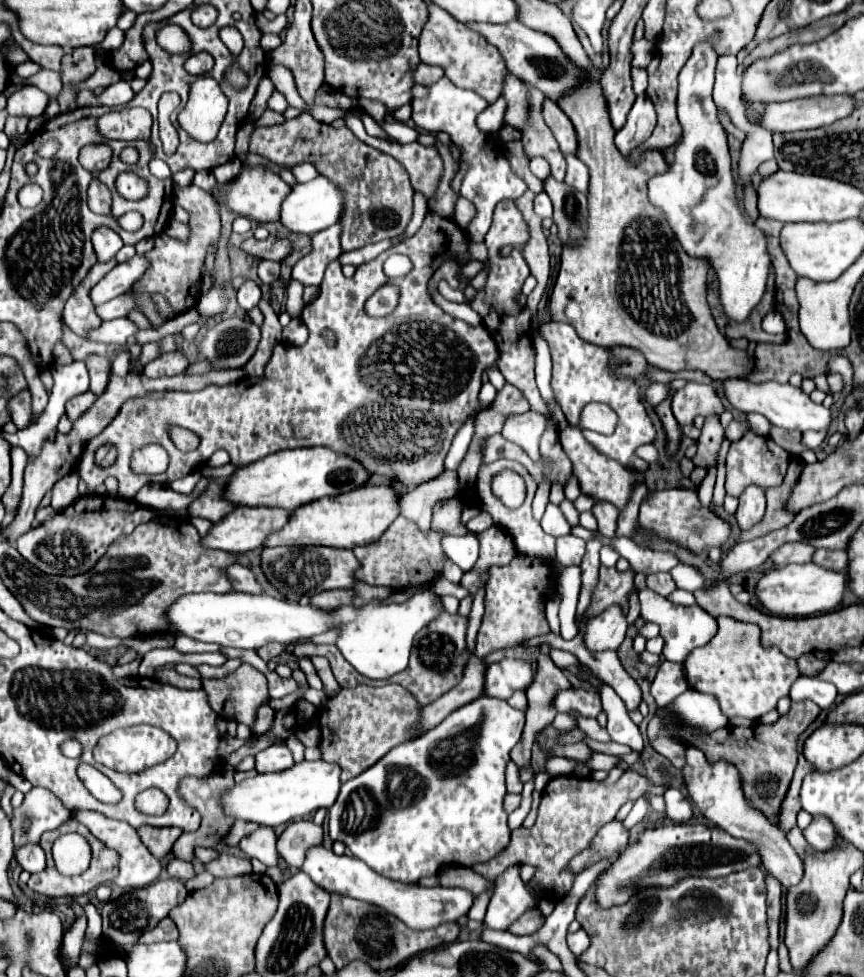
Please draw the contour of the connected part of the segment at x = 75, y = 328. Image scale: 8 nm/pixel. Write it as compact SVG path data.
M115 259L109 263L97 263L91 267L87 277L81 281L81 285L73 291L73 295L67 299L65 309L63 309L63 323L77 335L87 333L87 329L99 327L101 321L95 315L95 307L91 305L89 291L95 283L99 283L101 277L105 277L111 269L115 267Z

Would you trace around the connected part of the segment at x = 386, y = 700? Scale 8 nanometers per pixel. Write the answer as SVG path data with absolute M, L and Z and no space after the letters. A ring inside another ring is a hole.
M401 685L341 689L321 709L321 759L337 763L341 767L341 783L345 783L375 765L395 745L417 737L417 719L419 705Z

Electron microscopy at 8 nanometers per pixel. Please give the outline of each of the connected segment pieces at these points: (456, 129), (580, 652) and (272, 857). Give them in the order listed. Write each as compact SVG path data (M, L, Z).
M447 77L439 79L437 83L433 83L431 93L427 99L415 99L413 105L413 121L417 127L425 129L425 131L445 131L451 135L451 139L463 147L463 161L469 165L469 171L465 173L463 185L461 185L461 195L465 199L469 199L471 203L475 203L477 207L477 217L469 223L467 227L467 235L471 241L481 243L485 241L485 235L491 227L491 217L493 217L493 209L501 199L517 199L527 191L527 185L523 185L523 179L515 177L515 173L511 173L509 161L503 157L501 151L497 149L489 149L485 147L487 141L487 133L479 131L475 125L477 115L489 105L483 97L479 97L473 91L455 87Z
M579 635L571 641L551 641L551 645L577 655L579 661L585 667L589 667L595 677L599 677L605 685L611 685L615 689L615 693L623 699L623 703L629 711L639 709L641 687L637 685L637 681L621 665L621 661L617 657L617 651L587 653L587 649L583 649L583 637L579 637Z
M259 827L255 833L243 837L237 845L249 859L259 859L267 867L277 865L277 835L271 827Z

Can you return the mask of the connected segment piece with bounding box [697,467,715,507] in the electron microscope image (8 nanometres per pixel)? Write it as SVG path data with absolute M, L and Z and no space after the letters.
M711 467L709 471L707 471L707 475L705 475L705 479L701 481L701 485L699 485L699 499L703 501L703 505L711 505L711 497L713 497L713 485L715 485L715 467Z

